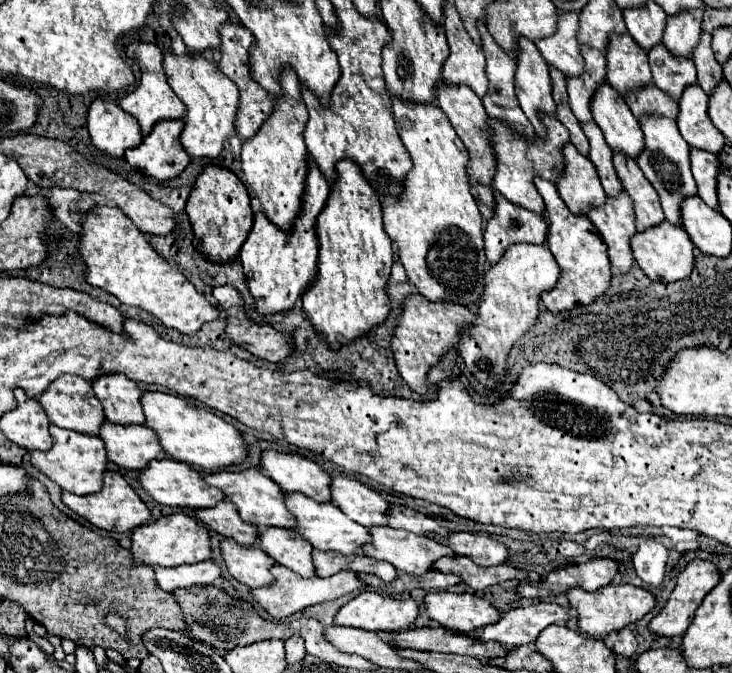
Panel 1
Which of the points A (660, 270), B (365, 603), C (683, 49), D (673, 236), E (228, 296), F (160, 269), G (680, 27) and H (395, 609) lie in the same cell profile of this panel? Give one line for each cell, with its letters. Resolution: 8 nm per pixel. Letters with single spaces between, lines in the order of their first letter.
A D
B H
C G
E
F

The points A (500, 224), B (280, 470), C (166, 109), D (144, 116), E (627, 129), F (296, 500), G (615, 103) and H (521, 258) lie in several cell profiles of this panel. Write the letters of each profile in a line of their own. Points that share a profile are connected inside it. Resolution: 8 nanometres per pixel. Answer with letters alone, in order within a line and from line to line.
A
B
C D
E G
F
H

